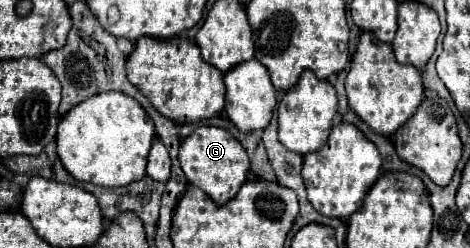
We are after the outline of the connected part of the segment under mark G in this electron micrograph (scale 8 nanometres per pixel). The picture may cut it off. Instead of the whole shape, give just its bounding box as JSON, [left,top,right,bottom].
[180,127,248,205]

